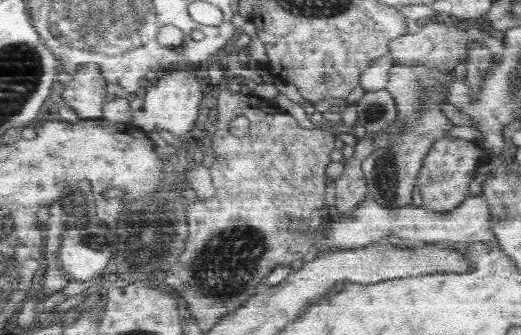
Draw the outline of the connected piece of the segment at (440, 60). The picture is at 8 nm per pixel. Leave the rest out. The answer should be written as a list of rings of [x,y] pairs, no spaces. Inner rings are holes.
[[[427,23],[425,27],[413,35],[408,33],[393,39],[389,46],[389,57],[392,63],[401,63],[406,66],[438,66],[439,68],[463,67],[462,62],[467,57],[469,43],[485,43],[491,37],[491,31],[485,31],[487,23],[481,29],[473,27],[469,31],[457,29],[453,23]]]

